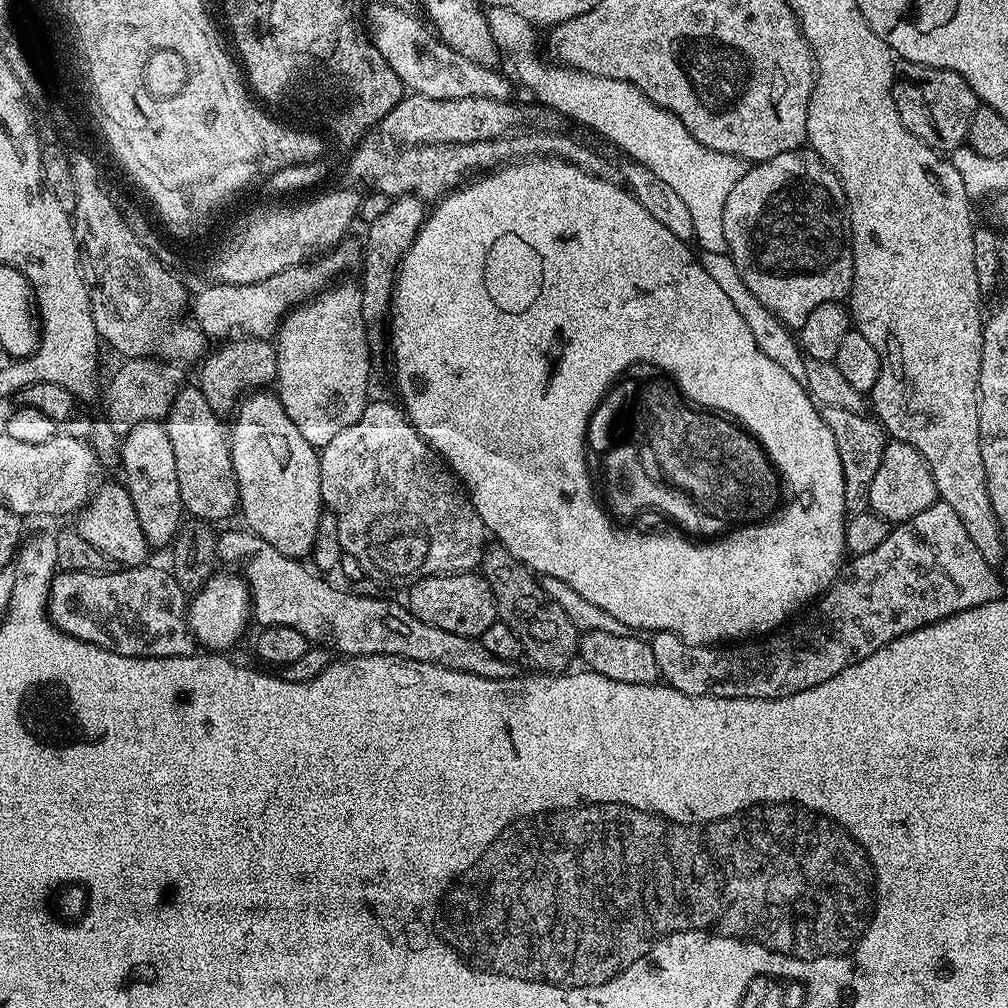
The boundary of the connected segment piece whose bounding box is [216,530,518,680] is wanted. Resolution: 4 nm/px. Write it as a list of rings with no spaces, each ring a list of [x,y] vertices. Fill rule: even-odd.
[[[241,530],[241,532],[220,532],[216,537],[216,554],[221,561],[223,559],[228,564],[237,564],[241,568],[242,579],[248,585],[248,595],[252,598],[252,615],[253,621],[257,620],[257,625],[269,628],[270,626],[290,626],[294,630],[298,630],[298,634],[306,634],[306,638],[313,645],[331,650],[333,653],[339,654],[341,657],[349,656],[400,656],[403,660],[413,660],[414,662],[430,662],[437,664],[443,668],[450,670],[458,670],[466,674],[478,674],[478,678],[494,678],[495,680],[505,680],[511,676],[517,675],[518,668],[513,661],[503,660],[502,658],[494,658],[494,654],[490,654],[490,650],[486,650],[486,646],[482,646],[479,638],[470,636],[459,636],[458,634],[450,634],[450,630],[438,630],[438,626],[430,626],[426,622],[422,622],[418,618],[414,618],[412,613],[408,611],[403,603],[395,604],[392,600],[379,600],[376,596],[359,596],[356,592],[343,592],[340,588],[331,588],[327,584],[323,575],[317,574],[307,563],[301,562],[295,556],[287,556],[278,550],[274,550],[274,546],[270,546],[270,542],[266,542],[262,538],[258,538],[253,532]]]

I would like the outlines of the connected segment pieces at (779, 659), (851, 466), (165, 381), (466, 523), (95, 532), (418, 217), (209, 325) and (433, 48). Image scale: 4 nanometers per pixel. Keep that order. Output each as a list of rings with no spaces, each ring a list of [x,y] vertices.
[[[937,502],[922,510],[922,514],[914,514],[914,518],[895,525],[888,537],[870,550],[870,554],[852,556],[841,567],[836,581],[803,613],[805,616],[797,624],[789,623],[771,634],[731,646],[689,644],[673,632],[651,633],[650,643],[660,680],[682,694],[731,700],[777,700],[810,690],[826,682],[826,678],[842,674],[846,666],[854,666],[854,662],[870,658],[874,650],[882,650],[882,646],[894,642],[894,638],[902,634],[927,624],[937,624],[962,610],[1001,599],[1000,587],[1002,581],[997,569],[982,558],[970,534],[966,534],[962,527],[958,514],[954,514],[950,506]]]
[[[839,406],[821,407],[820,417],[824,419],[826,426],[830,426],[830,434],[834,434],[834,446],[838,446],[838,458],[842,462],[844,475],[847,515],[857,516],[869,511],[870,482],[874,482],[874,474],[878,474],[878,466],[882,466],[886,443],[884,427],[871,415],[841,410]]]
[[[133,356],[112,376],[108,384],[108,413],[106,419],[123,434],[147,420],[163,421],[168,415],[174,398],[185,383],[184,372],[179,363],[165,362],[147,356]]]
[[[369,399],[362,418],[319,449],[320,499],[338,522],[341,553],[354,558],[369,581],[377,580],[404,590],[427,576],[479,569],[486,551],[486,529],[464,485],[437,456],[435,448],[416,433],[403,411],[393,404],[388,400]]]
[[[123,483],[108,484],[95,491],[91,500],[75,513],[74,531],[86,538],[94,550],[98,550],[109,562],[120,568],[139,568],[147,565],[150,546],[146,542],[146,534],[142,534],[142,526],[138,523],[138,513],[134,510],[134,502],[130,502],[130,494]]]
[[[409,194],[395,197],[392,205],[386,210],[386,214],[382,214],[382,218],[378,218],[372,224],[367,225],[366,231],[368,233],[364,236],[364,261],[360,264],[358,283],[360,285],[360,293],[362,294],[362,314],[364,315],[364,327],[368,330],[369,345],[376,346],[380,336],[382,340],[382,329],[385,327],[392,306],[392,287],[396,281],[396,270],[400,267],[400,259],[404,257],[404,252],[410,250],[410,246],[414,242],[414,238],[424,224],[425,219],[425,201]]]
[[[337,247],[321,255],[317,264],[295,264],[292,268],[283,268],[278,274],[262,282],[246,286],[209,283],[209,288],[202,289],[197,296],[195,293],[190,304],[191,319],[209,341],[227,342],[233,338],[272,340],[279,333],[280,324],[291,309],[311,300],[329,281],[336,278],[331,276],[336,276],[343,268],[351,266],[352,252],[344,247]]]
[[[387,2],[372,4],[368,8],[371,43],[376,45],[382,58],[386,58],[390,70],[398,74],[409,93],[435,100],[490,98],[504,102],[511,97],[508,95],[512,92],[512,84],[500,71],[470,62],[462,54],[450,50],[450,46],[429,31],[423,19],[415,20],[412,14]]]

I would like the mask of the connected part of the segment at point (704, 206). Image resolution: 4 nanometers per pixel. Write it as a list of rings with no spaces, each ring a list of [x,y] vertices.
[[[494,6],[487,9],[486,15],[490,32],[495,34],[497,47],[512,52],[519,80],[546,107],[577,120],[582,127],[597,132],[602,139],[621,148],[628,155],[625,157],[629,161],[646,166],[646,170],[658,174],[658,178],[662,178],[662,182],[671,186],[678,193],[678,198],[686,202],[690,218],[698,222],[720,221],[726,198],[730,198],[730,190],[734,190],[734,186],[738,186],[744,177],[745,161],[730,154],[712,152],[702,146],[689,134],[686,126],[682,126],[678,117],[650,102],[650,98],[646,98],[630,82],[586,74],[577,68],[565,68],[559,62],[544,65],[532,53],[532,47],[536,44],[533,29],[526,18],[522,18],[522,14],[506,10],[506,6]]]

